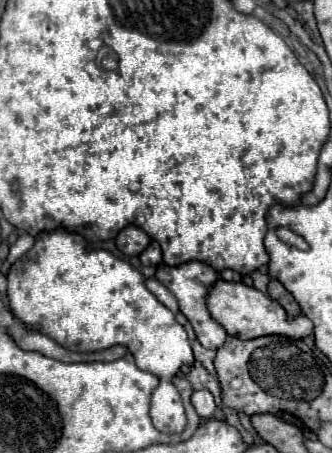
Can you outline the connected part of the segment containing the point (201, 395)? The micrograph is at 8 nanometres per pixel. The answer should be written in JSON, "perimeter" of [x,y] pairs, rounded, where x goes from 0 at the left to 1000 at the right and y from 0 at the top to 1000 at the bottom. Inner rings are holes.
{"perimeter":[[[617,859],[587,863],[575,876],[575,894],[587,898],[593,916],[611,925],[630,925],[648,912],[648,885],[642,885],[636,863],[617,863]]]}

